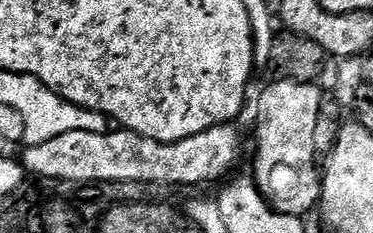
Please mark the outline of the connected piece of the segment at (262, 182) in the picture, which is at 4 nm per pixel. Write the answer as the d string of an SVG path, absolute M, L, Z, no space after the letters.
M313 82L271 83L258 98L258 151L252 177L273 210L306 216L322 197L322 177L313 159L312 139L324 91Z

